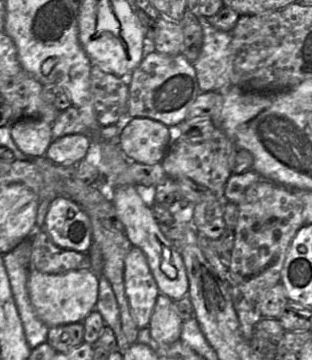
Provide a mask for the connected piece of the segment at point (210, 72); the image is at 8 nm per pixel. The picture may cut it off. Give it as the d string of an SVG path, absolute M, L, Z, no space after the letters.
M199 17L202 27L202 48L192 64L196 71L200 93L223 91L232 86L230 32L213 27L206 17Z

